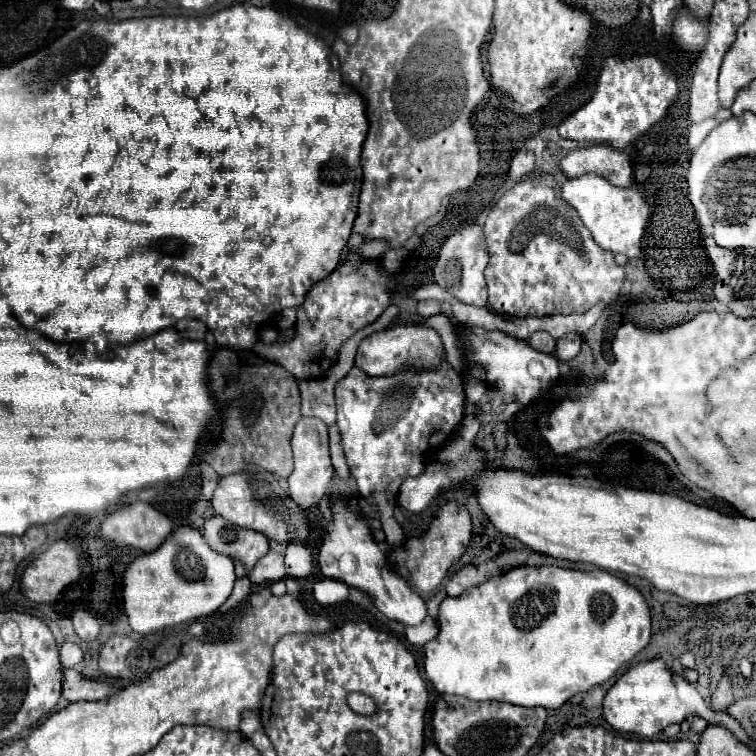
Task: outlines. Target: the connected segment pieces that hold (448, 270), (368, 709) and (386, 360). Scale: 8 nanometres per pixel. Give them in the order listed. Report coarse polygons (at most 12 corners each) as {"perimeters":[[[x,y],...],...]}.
{"perimeters":[[[483,226],[441,248],[435,282],[459,302],[487,306]],[[351,694],[347,702],[357,714],[375,714],[375,702],[365,694]],[[425,324],[363,338],[355,366],[391,376],[401,364],[435,366],[445,350]]]}

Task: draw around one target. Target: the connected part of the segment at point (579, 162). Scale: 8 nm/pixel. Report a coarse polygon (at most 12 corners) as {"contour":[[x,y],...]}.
{"contour":[[589,146],[561,158],[567,178],[593,172],[617,188],[633,184],[629,156]]}

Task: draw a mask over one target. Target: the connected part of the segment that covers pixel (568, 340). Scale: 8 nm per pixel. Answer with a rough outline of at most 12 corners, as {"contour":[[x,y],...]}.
{"contour":[[569,332],[557,340],[555,356],[573,360],[581,348],[581,336]]}

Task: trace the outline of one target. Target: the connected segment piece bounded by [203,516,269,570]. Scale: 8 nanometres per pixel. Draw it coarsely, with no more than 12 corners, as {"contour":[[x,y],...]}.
{"contour":[[221,516],[205,522],[205,540],[249,570],[269,538]]}

